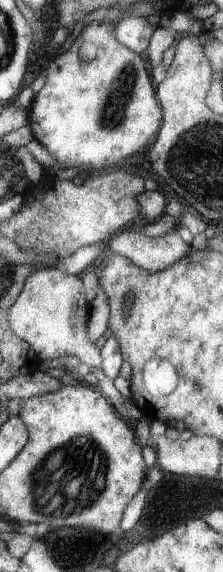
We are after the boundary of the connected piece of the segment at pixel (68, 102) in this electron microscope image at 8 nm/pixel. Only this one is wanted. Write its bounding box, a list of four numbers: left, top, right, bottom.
[27,20,163,172]

